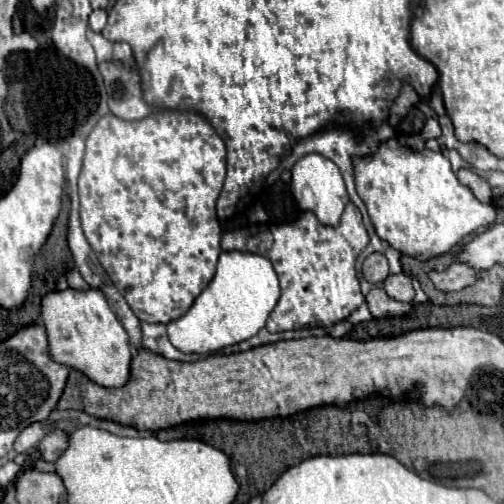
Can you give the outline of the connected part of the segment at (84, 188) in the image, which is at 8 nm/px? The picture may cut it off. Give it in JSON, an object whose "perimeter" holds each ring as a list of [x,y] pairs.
{"perimeter":[[[154,111],[148,117],[140,121],[124,121],[116,115],[106,115],[102,117],[94,131],[88,135],[86,141],[86,155],[84,155],[84,165],[80,171],[78,179],[78,191],[80,191],[80,219],[82,219],[82,229],[84,235],[96,253],[100,265],[108,273],[110,281],[114,287],[120,291],[120,295],[126,299],[130,309],[140,321],[148,323],[170,323],[178,317],[182,317],[194,299],[206,289],[210,279],[214,277],[216,271],[216,261],[220,255],[220,225],[216,221],[216,199],[222,191],[224,185],[224,175],[226,175],[226,147],[224,141],[218,137],[214,127],[200,115],[196,113],[184,113],[184,111]]]}

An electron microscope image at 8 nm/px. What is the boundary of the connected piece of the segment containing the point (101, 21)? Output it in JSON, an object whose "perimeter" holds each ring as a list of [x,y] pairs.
{"perimeter":[[[94,9],[92,15],[90,15],[90,29],[92,31],[102,31],[106,27],[106,9]]]}

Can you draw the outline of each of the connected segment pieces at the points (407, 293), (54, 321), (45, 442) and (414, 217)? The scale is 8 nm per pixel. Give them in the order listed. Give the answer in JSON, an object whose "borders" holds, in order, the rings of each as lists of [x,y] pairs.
{"borders":[[[[404,273],[400,275],[388,275],[384,281],[384,291],[398,301],[406,301],[412,303],[414,299],[414,287],[412,287],[412,279]]],[[[66,289],[66,291],[48,293],[42,299],[42,321],[44,321],[46,333],[48,333],[50,353],[56,361],[82,371],[86,377],[90,377],[94,383],[98,383],[102,387],[124,387],[128,383],[130,359],[132,359],[128,333],[124,331],[122,323],[118,321],[116,313],[108,305],[108,301],[100,289],[88,289],[88,291]]],[[[56,429],[56,431],[50,431],[50,433],[40,441],[38,451],[40,451],[40,457],[42,457],[44,461],[54,463],[54,461],[64,453],[66,445],[68,445],[68,437],[66,437],[60,429]]],[[[400,135],[388,139],[380,145],[378,153],[374,157],[358,157],[354,161],[356,169],[356,191],[360,199],[366,203],[368,215],[376,227],[376,233],[382,241],[392,245],[404,255],[410,255],[420,261],[434,259],[438,255],[446,255],[452,247],[456,247],[466,235],[472,235],[474,231],[494,225],[496,221],[496,209],[494,205],[480,203],[472,189],[462,185],[456,177],[456,173],[450,167],[450,161],[436,151],[430,151],[426,145],[426,139],[422,135]]]]}

